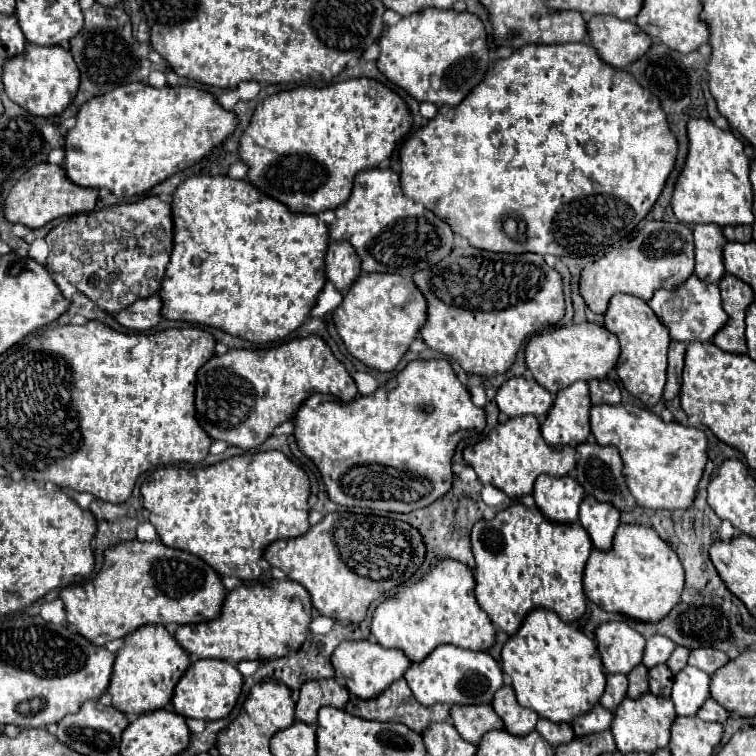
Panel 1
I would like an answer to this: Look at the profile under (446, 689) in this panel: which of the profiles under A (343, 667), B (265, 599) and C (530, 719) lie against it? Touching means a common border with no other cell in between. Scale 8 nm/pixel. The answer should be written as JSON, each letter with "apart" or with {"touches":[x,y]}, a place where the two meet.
{"A":{"touches":[407,669]},"B":"apart","C":{"touches":[496,693]}}

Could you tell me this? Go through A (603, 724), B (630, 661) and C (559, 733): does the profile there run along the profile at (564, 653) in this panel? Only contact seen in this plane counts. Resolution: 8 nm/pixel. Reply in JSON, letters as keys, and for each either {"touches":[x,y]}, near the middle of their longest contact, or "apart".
{"A":{"touches":[584,714]},"B":{"touches":[600,656]},"C":{"touches":[555,722]}}

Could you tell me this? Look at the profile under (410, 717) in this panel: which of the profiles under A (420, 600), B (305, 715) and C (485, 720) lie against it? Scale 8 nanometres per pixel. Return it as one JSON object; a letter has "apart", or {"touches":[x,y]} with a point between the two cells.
{"A":"apart","B":{"touches":[346,702]},"C":{"touches":[449,713]}}

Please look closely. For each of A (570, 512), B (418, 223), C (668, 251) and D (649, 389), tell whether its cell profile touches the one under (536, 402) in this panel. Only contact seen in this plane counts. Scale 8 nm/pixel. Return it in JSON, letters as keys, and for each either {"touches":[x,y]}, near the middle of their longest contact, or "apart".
{"A":"apart","B":"apart","C":"apart","D":"apart"}

